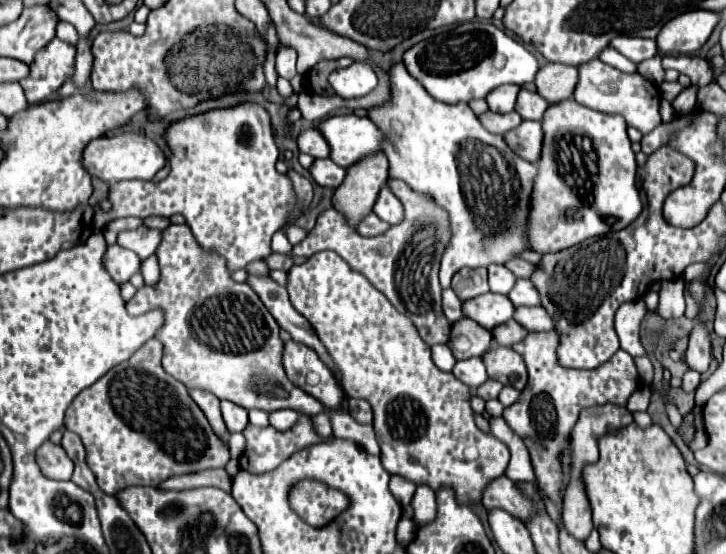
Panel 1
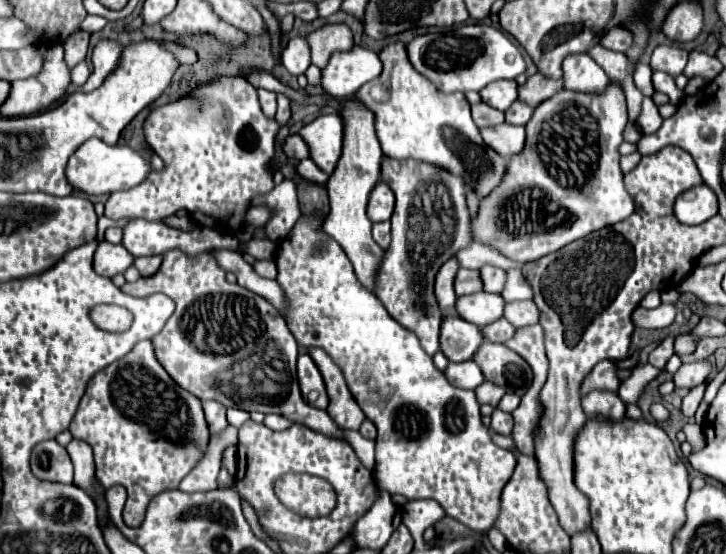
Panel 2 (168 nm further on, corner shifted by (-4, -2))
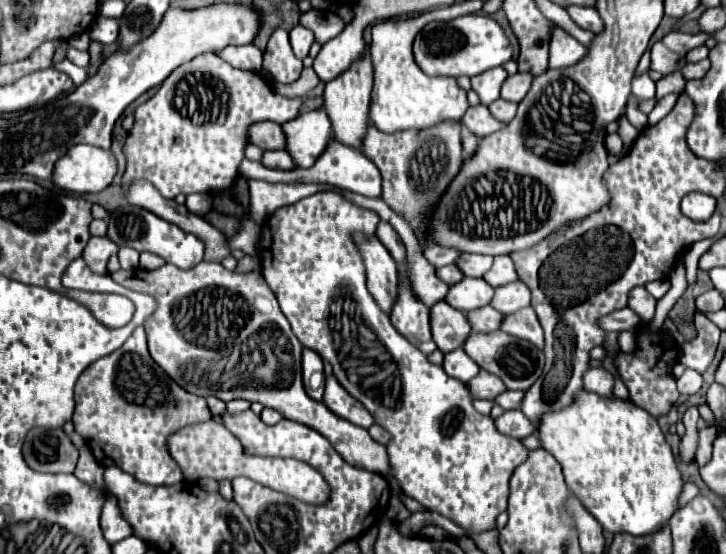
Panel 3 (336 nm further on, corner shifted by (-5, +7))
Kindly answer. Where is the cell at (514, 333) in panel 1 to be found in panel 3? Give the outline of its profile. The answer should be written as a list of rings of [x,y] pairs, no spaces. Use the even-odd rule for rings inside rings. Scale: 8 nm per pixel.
[[[485,306],[473,312],[467,312],[467,320],[475,332],[493,332],[493,330],[499,330],[503,314],[491,306]]]

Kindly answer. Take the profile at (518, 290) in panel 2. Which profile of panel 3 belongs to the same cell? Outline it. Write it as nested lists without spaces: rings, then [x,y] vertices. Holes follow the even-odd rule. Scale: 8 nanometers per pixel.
[[[495,256],[493,268],[489,268],[489,272],[485,272],[483,280],[489,282],[493,288],[509,284],[509,282],[515,282],[517,280],[517,272],[515,272],[515,266],[513,266],[511,258],[509,256]]]

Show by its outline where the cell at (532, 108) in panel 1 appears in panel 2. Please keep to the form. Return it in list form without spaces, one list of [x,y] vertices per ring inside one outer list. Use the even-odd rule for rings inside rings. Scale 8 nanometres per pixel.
[[[516,101],[508,111],[506,111],[506,123],[512,123],[512,125],[526,125],[526,121],[530,121],[534,113],[534,107],[530,107],[528,103],[524,101]]]

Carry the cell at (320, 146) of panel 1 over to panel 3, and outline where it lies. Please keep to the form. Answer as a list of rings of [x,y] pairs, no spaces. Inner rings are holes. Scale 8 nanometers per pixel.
[[[255,122],[247,132],[249,144],[259,146],[261,150],[281,150],[285,148],[285,134],[279,124],[273,122]]]

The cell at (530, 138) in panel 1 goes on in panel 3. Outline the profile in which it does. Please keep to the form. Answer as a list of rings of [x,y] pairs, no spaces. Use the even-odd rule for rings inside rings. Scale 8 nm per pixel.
[[[479,104],[479,108],[469,106],[465,116],[461,118],[461,124],[465,128],[469,128],[469,132],[473,132],[479,138],[485,138],[485,136],[489,136],[489,134],[493,134],[505,126],[503,122],[497,122],[491,116],[491,112],[487,110],[487,106],[483,106],[483,104]]]

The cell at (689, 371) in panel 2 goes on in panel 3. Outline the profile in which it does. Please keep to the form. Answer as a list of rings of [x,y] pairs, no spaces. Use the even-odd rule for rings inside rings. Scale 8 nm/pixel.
[[[687,370],[687,372],[677,380],[677,390],[679,390],[679,394],[693,396],[693,394],[697,394],[697,392],[699,392],[701,384],[703,384],[701,374],[699,374],[699,372],[695,372],[695,370]]]

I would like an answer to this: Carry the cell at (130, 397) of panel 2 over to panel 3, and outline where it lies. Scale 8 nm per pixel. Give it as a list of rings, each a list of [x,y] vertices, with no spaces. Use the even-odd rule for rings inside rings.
[[[137,326],[129,340],[115,350],[113,354],[93,362],[77,380],[75,384],[75,414],[73,424],[77,434],[81,434],[91,448],[95,460],[107,468],[117,466],[123,472],[129,472],[143,484],[151,486],[171,486],[181,482],[181,470],[175,464],[175,460],[167,452],[167,436],[175,430],[211,420],[211,412],[207,408],[205,398],[185,392],[181,386],[177,386],[149,356],[147,350],[147,338],[143,326]]]

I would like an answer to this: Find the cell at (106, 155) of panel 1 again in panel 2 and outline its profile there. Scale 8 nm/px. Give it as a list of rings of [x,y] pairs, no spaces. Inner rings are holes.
[[[88,139],[78,147],[78,151],[70,157],[68,167],[66,167],[66,177],[68,181],[90,195],[102,195],[102,193],[114,193],[120,189],[130,189],[138,183],[142,183],[148,173],[152,173],[154,167],[150,165],[148,159],[144,159],[142,153],[134,151],[128,145],[106,145],[100,139]]]

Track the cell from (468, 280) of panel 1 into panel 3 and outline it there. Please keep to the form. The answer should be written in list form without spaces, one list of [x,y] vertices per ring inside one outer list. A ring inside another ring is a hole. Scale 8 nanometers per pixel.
[[[449,264],[449,266],[443,266],[443,268],[437,268],[435,272],[437,272],[437,278],[445,280],[445,284],[455,284],[455,282],[459,282],[459,280],[463,278],[461,270],[459,270],[455,264]]]

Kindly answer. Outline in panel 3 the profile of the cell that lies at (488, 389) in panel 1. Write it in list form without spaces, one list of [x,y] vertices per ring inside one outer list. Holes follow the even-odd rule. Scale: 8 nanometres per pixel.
[[[481,370],[473,380],[467,382],[473,398],[485,398],[485,400],[495,400],[497,394],[505,392],[503,380],[499,380],[495,374]]]

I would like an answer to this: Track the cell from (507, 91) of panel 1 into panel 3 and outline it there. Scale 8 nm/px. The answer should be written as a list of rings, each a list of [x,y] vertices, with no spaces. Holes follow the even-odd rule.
[[[497,66],[497,68],[481,72],[481,76],[473,76],[471,88],[477,92],[481,104],[489,106],[493,100],[499,98],[499,90],[501,90],[501,84],[505,82],[505,78],[507,78],[507,72],[501,66]]]

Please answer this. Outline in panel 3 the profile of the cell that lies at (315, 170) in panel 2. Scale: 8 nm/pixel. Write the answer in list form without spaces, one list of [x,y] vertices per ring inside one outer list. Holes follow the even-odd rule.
[[[273,150],[273,152],[263,152],[261,164],[267,168],[281,168],[281,170],[289,170],[295,168],[291,156],[285,150]]]

